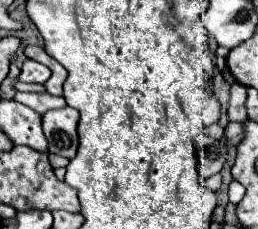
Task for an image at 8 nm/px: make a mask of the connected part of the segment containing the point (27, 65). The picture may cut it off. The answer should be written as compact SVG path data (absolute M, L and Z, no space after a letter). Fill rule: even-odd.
M26 60L18 76L20 82L40 82L40 84L44 84L48 78L50 78L50 70L36 60Z

